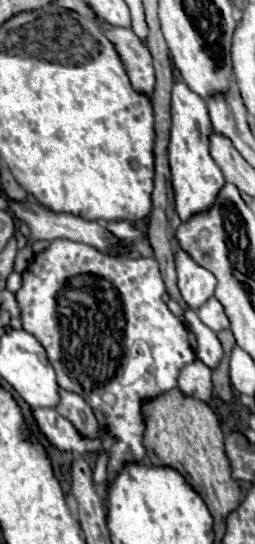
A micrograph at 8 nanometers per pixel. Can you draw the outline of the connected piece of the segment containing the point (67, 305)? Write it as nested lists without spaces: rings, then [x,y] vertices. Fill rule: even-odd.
[[[54,239],[54,241],[48,245],[48,249],[44,249],[42,253],[38,253],[38,255],[34,257],[34,261],[32,261],[32,263],[26,267],[26,271],[22,273],[22,287],[16,291],[16,301],[18,301],[20,309],[22,309],[22,325],[24,325],[24,329],[26,329],[28,333],[32,333],[32,335],[40,341],[40,345],[46,349],[48,359],[50,359],[50,363],[52,363],[54,371],[56,371],[58,385],[60,385],[62,389],[68,389],[68,391],[72,391],[72,393],[82,395],[82,397],[86,399],[86,403],[94,409],[94,415],[96,415],[96,419],[98,419],[98,423],[100,423],[100,429],[102,429],[102,449],[104,449],[106,455],[108,455],[108,479],[106,479],[106,487],[104,487],[104,489],[108,489],[108,481],[112,481],[112,477],[116,477],[116,473],[120,473],[120,469],[124,469],[126,463],[144,463],[144,459],[146,459],[146,449],[144,449],[142,439],[144,439],[144,425],[146,425],[146,421],[144,421],[144,411],[142,411],[142,407],[144,407],[148,401],[152,401],[154,397],[160,397],[162,393],[174,389],[174,387],[176,387],[176,377],[180,375],[180,369],[182,369],[184,365],[188,365],[188,363],[194,361],[194,351],[190,349],[188,333],[186,333],[182,321],[180,321],[178,317],[174,317],[174,315],[168,311],[166,303],[162,301],[162,295],[164,295],[164,293],[166,293],[166,287],[164,287],[164,283],[162,283],[162,277],[160,277],[158,261],[156,261],[156,259],[152,259],[152,257],[150,257],[150,259],[146,259],[146,257],[140,257],[140,259],[110,257],[110,255],[102,255],[100,251],[96,251],[96,249],[90,247],[90,245],[74,243],[74,241],[68,241],[68,239]],[[134,341],[146,341],[146,343],[150,345],[154,363],[152,363],[152,367],[148,369],[148,373],[146,373],[144,377],[140,377],[136,383],[124,385],[124,371],[126,371],[124,355],[126,355],[128,347],[134,345]]]

